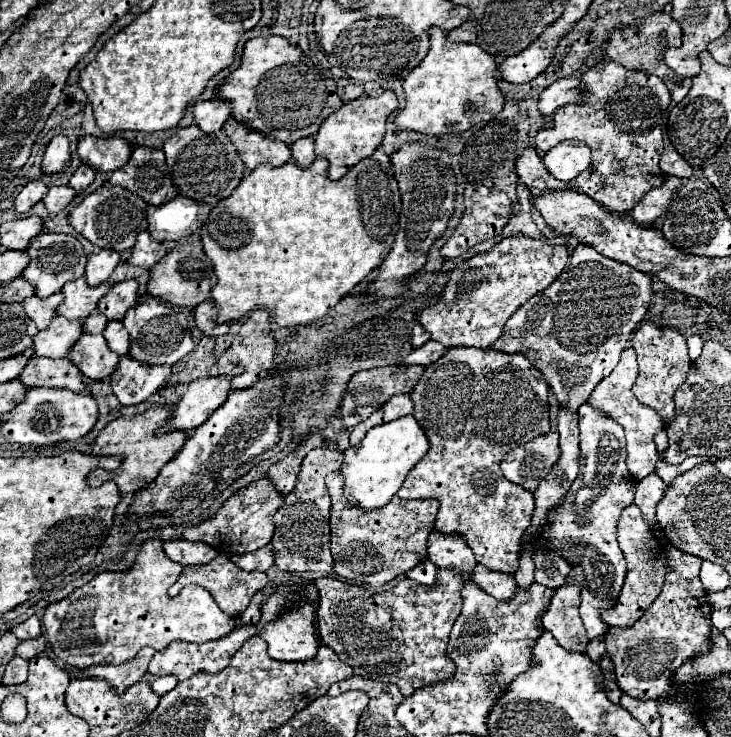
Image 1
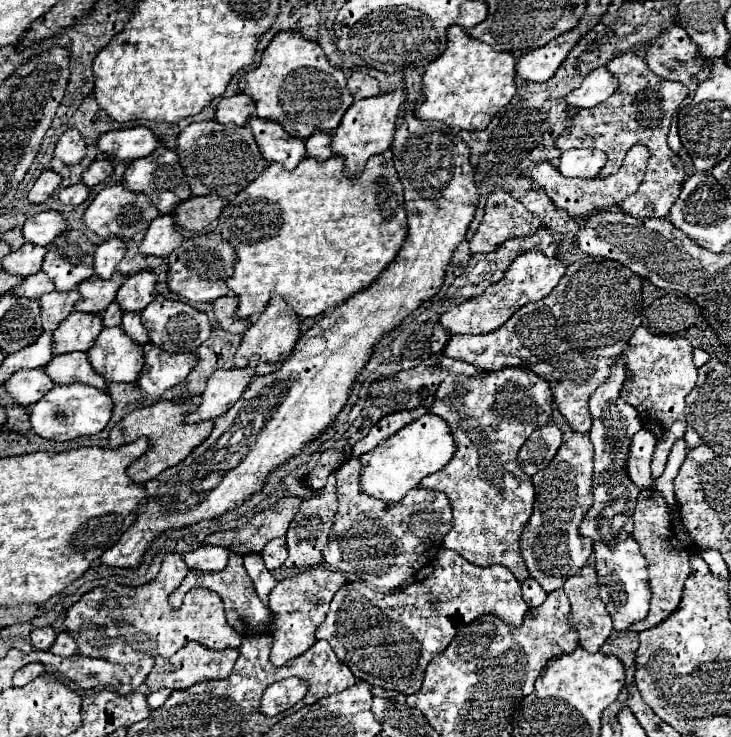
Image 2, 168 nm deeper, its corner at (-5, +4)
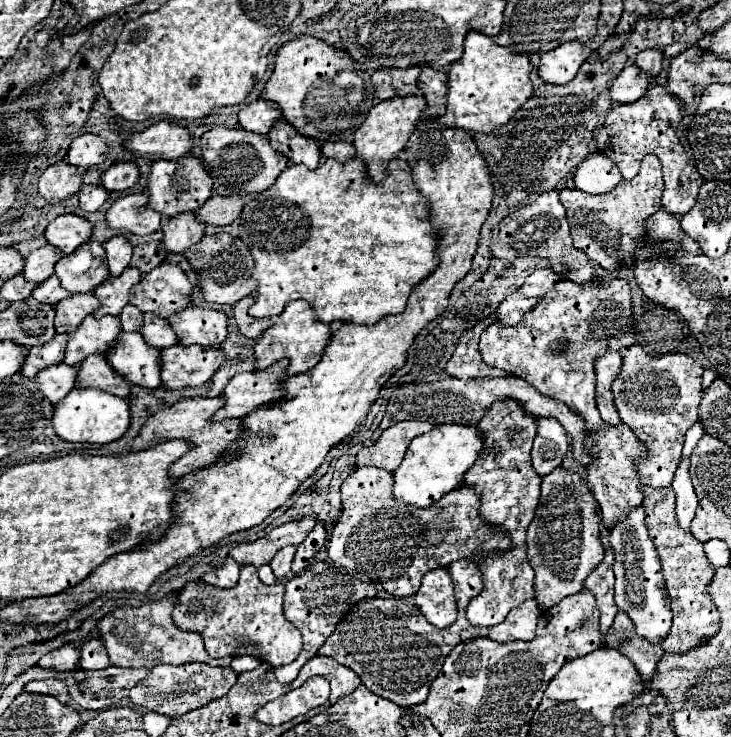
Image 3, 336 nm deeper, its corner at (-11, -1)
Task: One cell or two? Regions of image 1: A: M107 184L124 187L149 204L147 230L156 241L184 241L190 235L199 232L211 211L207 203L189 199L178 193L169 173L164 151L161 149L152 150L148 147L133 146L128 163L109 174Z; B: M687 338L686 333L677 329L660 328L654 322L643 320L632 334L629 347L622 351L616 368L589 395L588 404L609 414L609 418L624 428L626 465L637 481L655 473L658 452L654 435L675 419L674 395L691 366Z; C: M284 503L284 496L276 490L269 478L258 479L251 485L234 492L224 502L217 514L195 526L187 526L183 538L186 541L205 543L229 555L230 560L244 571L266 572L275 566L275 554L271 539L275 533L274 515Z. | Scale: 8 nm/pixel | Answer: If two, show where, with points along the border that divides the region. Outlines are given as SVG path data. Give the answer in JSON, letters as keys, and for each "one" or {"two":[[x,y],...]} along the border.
{"A":{"two":[[178,194],[159,205],[149,205]]},"B":{"two":[[629,345],[636,356],[637,370],[631,391],[635,398],[649,406],[665,425]]},"C":{"two":[[270,544],[264,544],[250,552],[232,554],[230,556]]}}

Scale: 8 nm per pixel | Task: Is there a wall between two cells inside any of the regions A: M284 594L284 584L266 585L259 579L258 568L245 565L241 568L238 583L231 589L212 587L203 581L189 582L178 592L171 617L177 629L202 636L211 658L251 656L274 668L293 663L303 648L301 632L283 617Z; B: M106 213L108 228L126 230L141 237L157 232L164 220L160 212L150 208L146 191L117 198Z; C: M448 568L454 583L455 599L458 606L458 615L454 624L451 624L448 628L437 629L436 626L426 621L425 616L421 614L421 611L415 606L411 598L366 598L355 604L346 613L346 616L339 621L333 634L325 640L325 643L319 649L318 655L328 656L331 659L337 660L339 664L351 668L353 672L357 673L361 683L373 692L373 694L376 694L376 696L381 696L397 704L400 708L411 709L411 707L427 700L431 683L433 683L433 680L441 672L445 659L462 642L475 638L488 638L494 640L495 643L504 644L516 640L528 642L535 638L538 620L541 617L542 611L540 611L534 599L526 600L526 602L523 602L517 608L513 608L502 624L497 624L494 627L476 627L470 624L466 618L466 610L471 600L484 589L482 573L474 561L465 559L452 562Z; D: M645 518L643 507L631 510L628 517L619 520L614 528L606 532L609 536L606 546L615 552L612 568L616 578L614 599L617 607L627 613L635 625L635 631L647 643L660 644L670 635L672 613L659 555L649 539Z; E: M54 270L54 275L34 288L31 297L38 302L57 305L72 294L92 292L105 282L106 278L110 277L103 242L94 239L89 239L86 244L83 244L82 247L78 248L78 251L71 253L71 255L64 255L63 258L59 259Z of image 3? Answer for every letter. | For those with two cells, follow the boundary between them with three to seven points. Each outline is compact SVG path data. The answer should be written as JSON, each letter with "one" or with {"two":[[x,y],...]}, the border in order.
{"A":"one","B":"one","C":"one","D":"one","E":{"two":[[53,275],[61,285],[71,295]]}}

